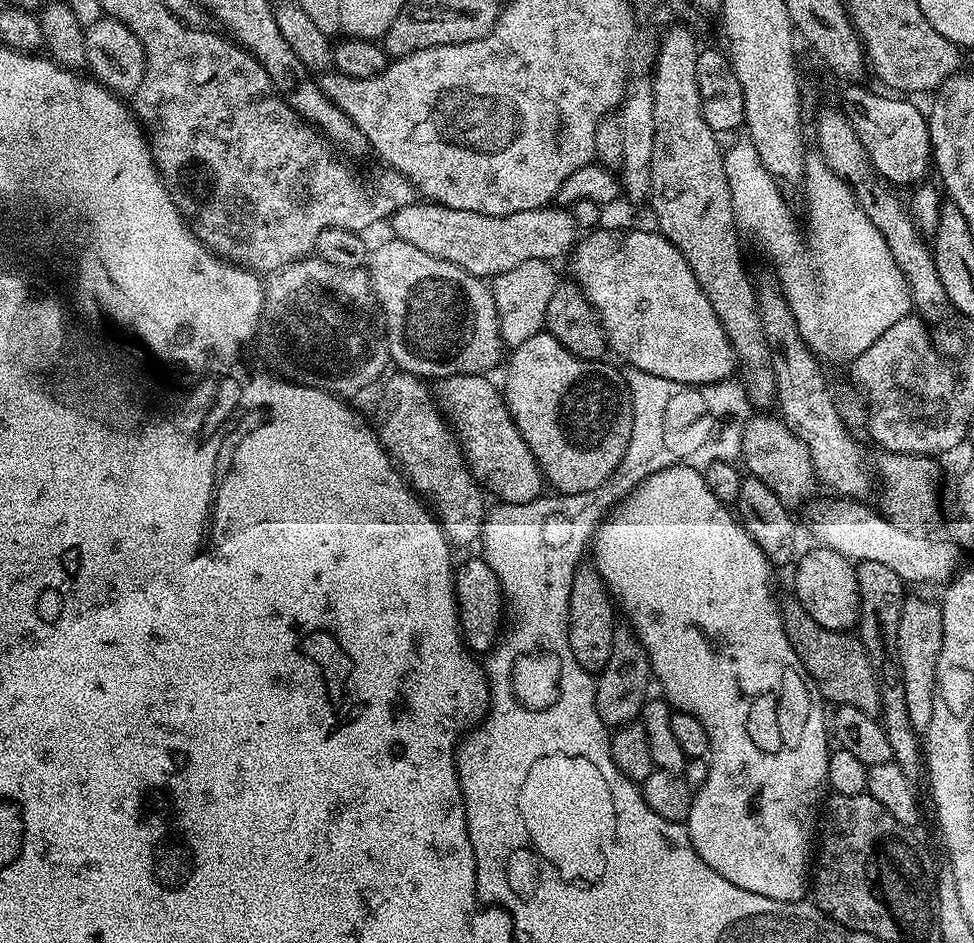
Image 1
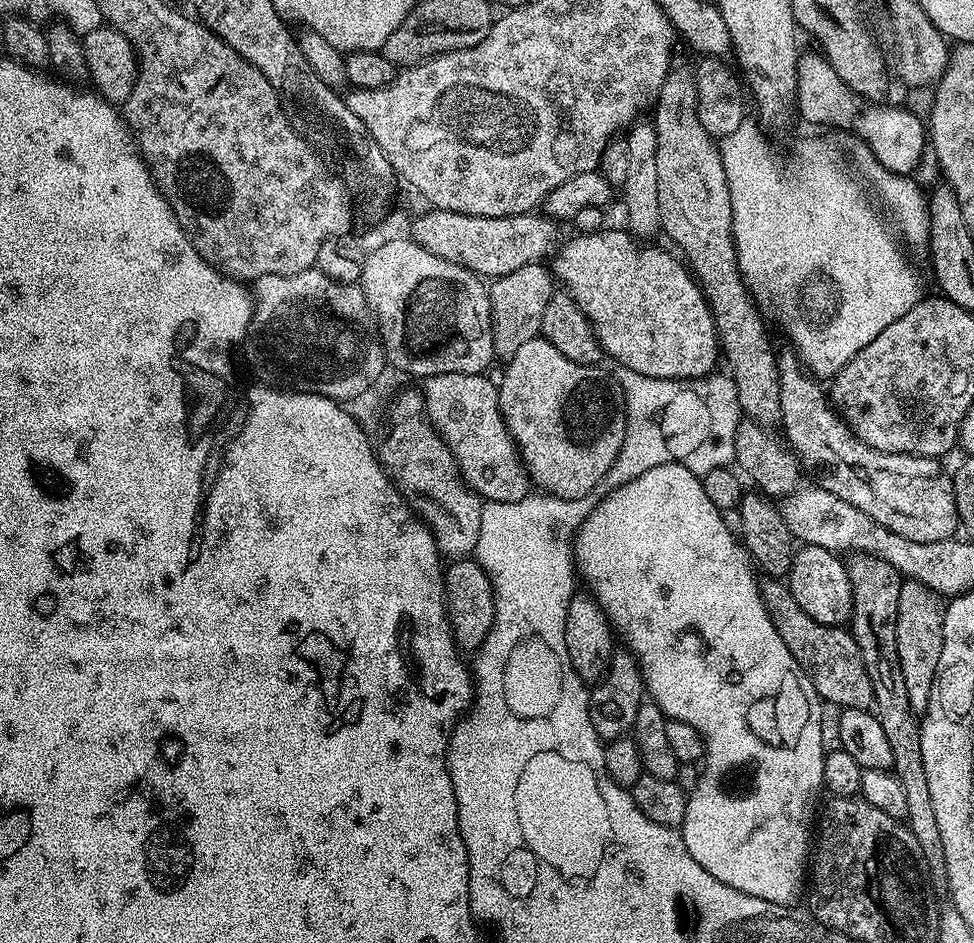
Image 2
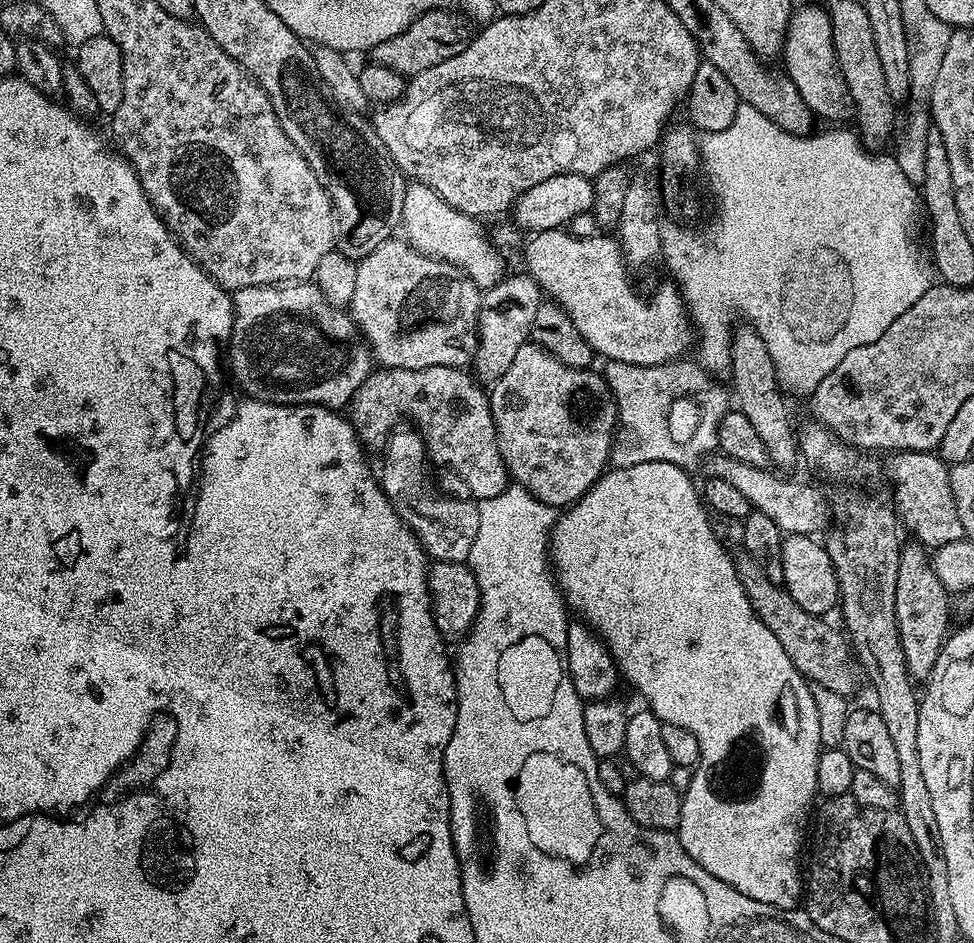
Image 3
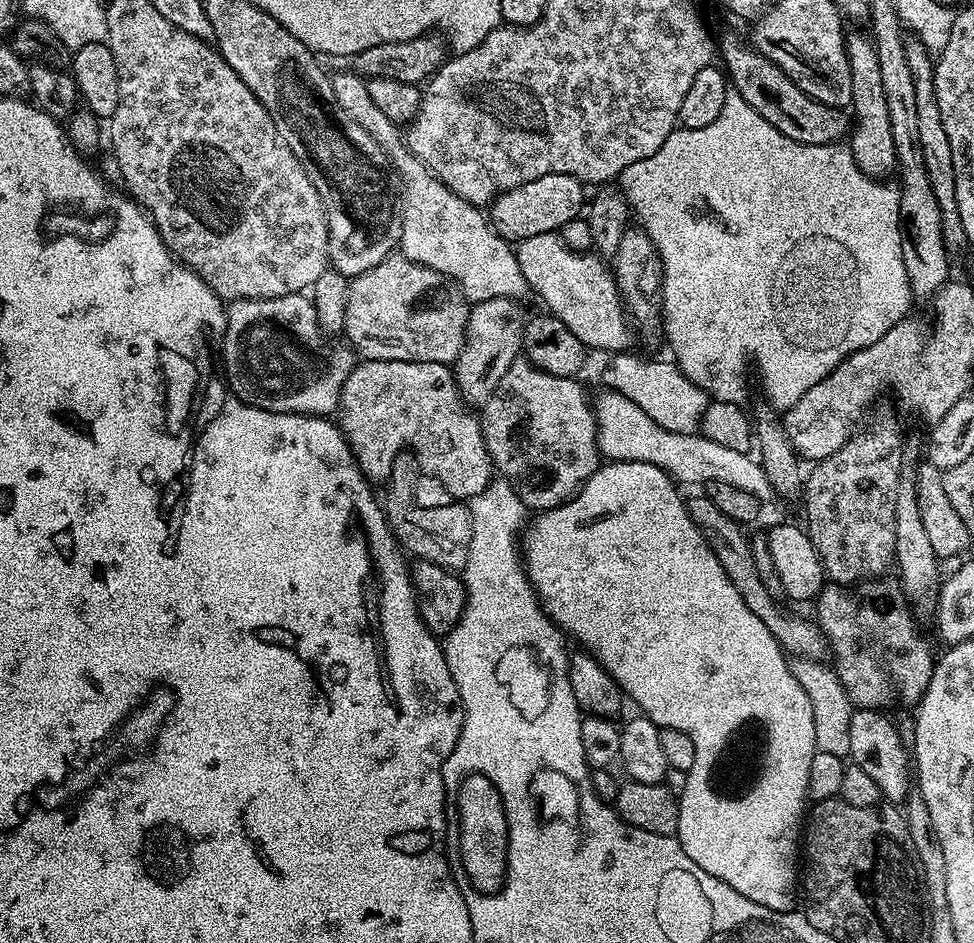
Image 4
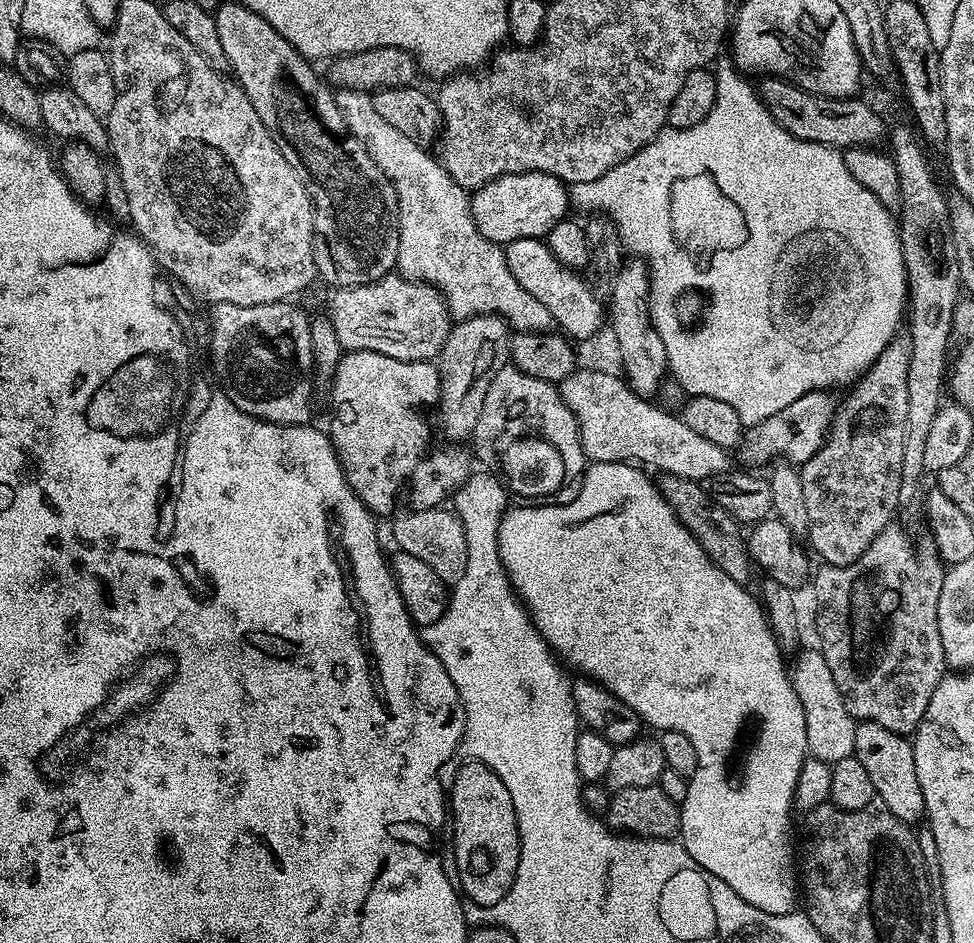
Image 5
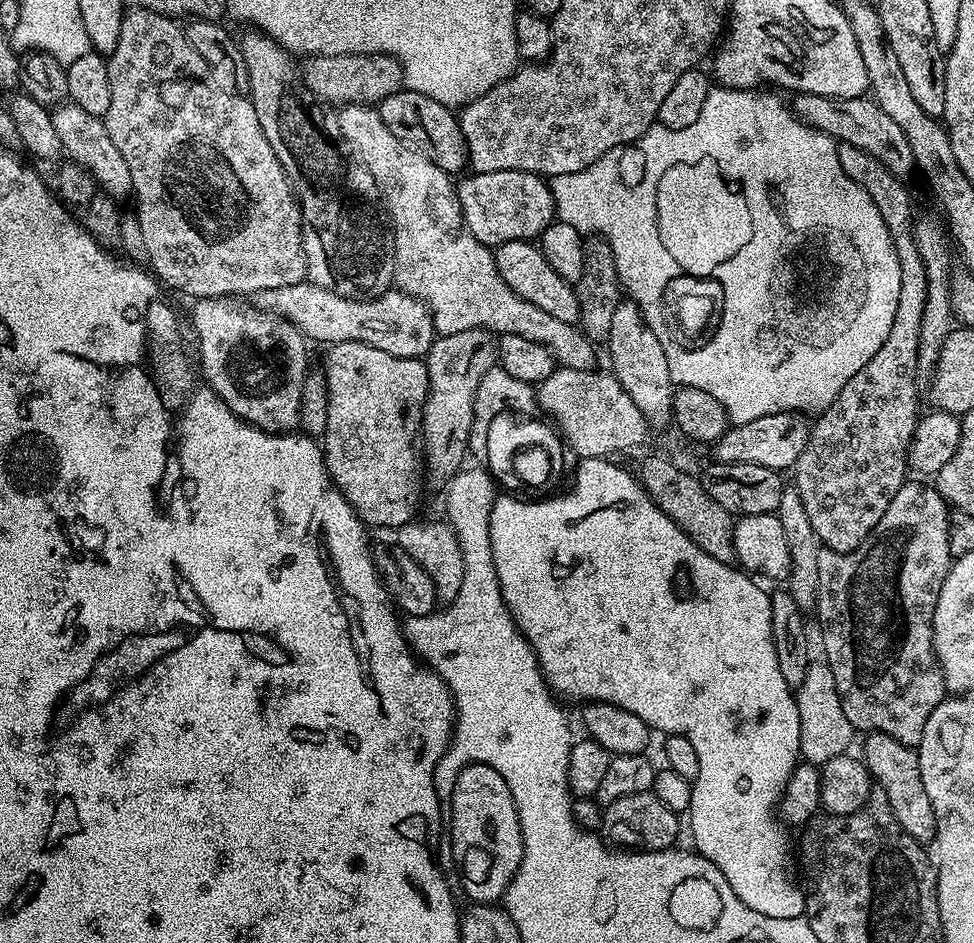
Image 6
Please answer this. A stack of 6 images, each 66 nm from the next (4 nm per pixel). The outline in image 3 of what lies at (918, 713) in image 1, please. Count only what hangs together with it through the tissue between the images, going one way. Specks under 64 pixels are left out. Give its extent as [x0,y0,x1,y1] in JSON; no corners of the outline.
[894,542,950,681]

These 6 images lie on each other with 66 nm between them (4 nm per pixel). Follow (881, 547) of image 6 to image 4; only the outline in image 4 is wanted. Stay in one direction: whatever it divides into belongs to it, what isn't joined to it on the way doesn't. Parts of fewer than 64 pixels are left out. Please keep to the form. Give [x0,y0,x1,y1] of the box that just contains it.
[814,582,936,710]

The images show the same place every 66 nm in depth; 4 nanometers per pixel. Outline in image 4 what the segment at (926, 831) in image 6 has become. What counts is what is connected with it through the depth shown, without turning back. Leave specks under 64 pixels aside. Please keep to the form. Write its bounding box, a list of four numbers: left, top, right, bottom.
[848,708,914,802]

